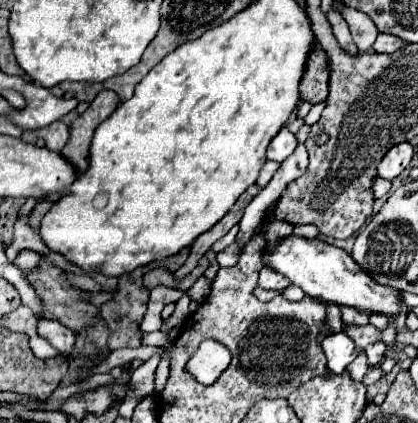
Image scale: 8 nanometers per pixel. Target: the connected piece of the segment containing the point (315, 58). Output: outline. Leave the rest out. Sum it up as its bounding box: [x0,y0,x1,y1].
[301,45,329,103]

